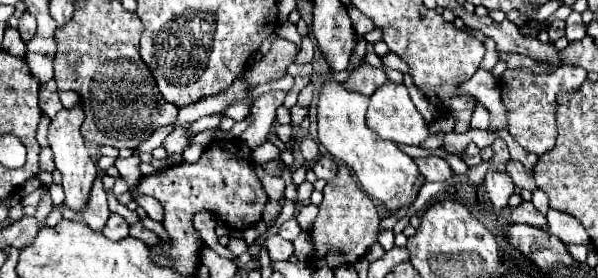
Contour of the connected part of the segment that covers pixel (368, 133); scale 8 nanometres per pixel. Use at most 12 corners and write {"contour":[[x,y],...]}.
{"contour":[[331,69],[319,143],[363,191],[397,211],[415,199],[415,161],[367,127],[369,97]]}

